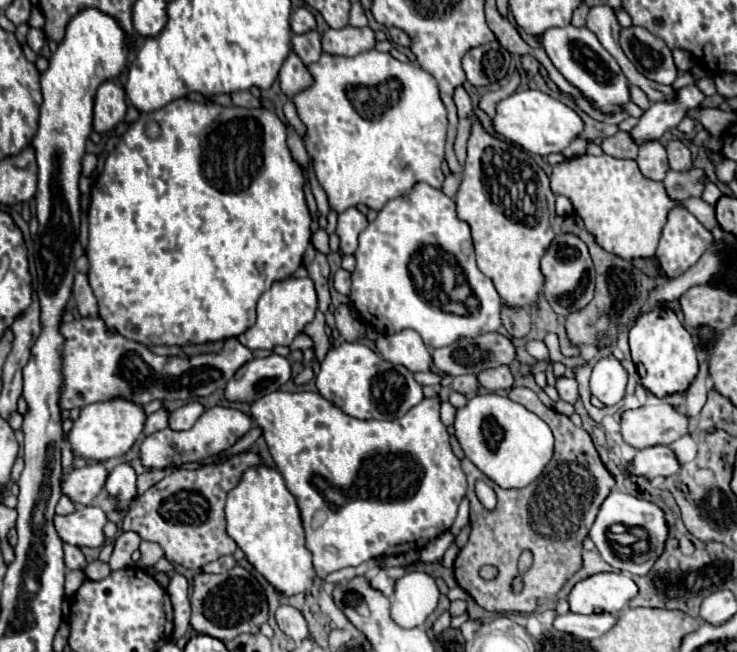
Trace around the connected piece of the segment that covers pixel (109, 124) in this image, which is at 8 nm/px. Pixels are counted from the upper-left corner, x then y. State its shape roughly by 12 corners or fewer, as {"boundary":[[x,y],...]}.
{"boundary":[[104,82],[96,92],[94,130],[106,134],[124,120],[122,86]]}

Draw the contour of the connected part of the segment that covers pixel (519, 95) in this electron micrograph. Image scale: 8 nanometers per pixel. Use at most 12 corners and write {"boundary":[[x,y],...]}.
{"boundary":[[538,90],[496,104],[492,126],[524,150],[562,152],[580,116]]}

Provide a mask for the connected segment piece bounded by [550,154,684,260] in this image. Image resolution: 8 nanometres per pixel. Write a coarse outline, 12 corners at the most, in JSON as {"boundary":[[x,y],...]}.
{"boundary":[[634,160],[552,168],[586,230],[626,260],[652,258],[672,206]]}

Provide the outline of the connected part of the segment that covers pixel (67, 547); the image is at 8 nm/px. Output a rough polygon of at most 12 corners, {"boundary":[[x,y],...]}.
{"boundary":[[64,544],[66,562],[86,562],[82,550]]}

